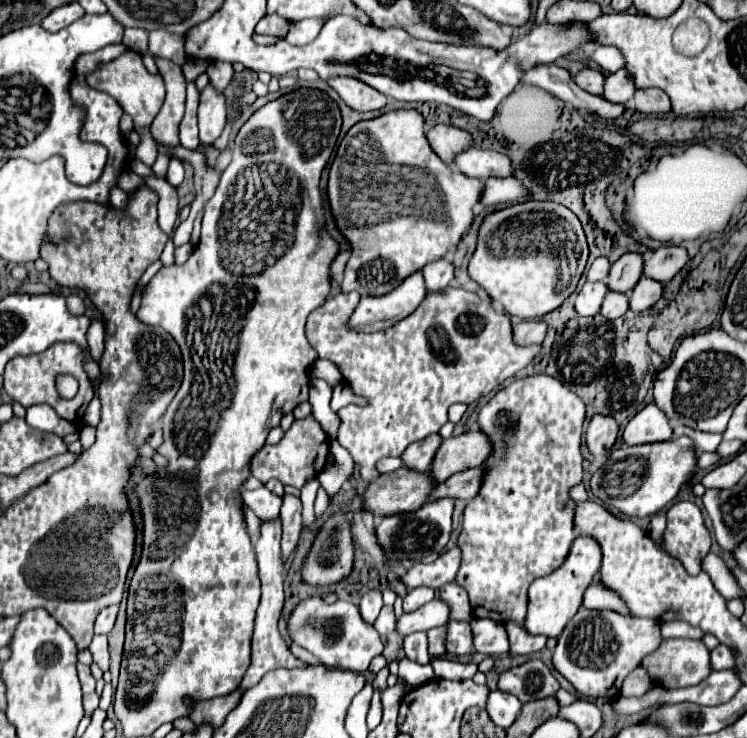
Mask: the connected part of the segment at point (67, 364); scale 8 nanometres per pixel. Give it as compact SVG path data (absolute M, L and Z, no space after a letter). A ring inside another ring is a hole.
M57 342L57 346L49 346L49 350L41 352L41 354L33 354L33 356L17 356L13 358L13 362L9 362L9 366L5 368L5 392L21 402L25 408L33 406L33 404L49 404L61 418L65 420L83 420L83 412L87 408L87 404L93 398L93 388L89 382L89 376L83 370L83 360L85 360L85 350L81 346L77 346L77 342ZM57 374L71 374L79 380L79 392L75 398L71 400L63 400L57 390L55 390L55 376Z

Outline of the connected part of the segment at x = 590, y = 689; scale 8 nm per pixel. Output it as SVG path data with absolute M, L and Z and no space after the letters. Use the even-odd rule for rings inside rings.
M581 608L565 626L553 652L553 668L581 696L615 698L619 696L623 678L635 670L641 658L661 644L661 632L641 632L641 618L617 616L609 610Z

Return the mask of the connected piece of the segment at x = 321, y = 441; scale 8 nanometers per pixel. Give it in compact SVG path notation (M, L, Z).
M309 416L303 420L295 420L279 444L275 446L265 444L259 452L255 452L249 462L249 468L251 476L261 480L263 484L271 478L277 478L283 484L301 488L309 476L315 476L323 470L327 456L329 456L329 436L323 432L319 422L315 422L315 418Z

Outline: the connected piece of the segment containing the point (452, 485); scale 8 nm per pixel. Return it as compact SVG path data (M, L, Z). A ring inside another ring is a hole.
M469 468L465 472L451 476L445 482L437 484L435 490L431 490L427 502L435 502L435 500L441 500L441 498L471 500L477 494L479 486L481 486L481 468Z

